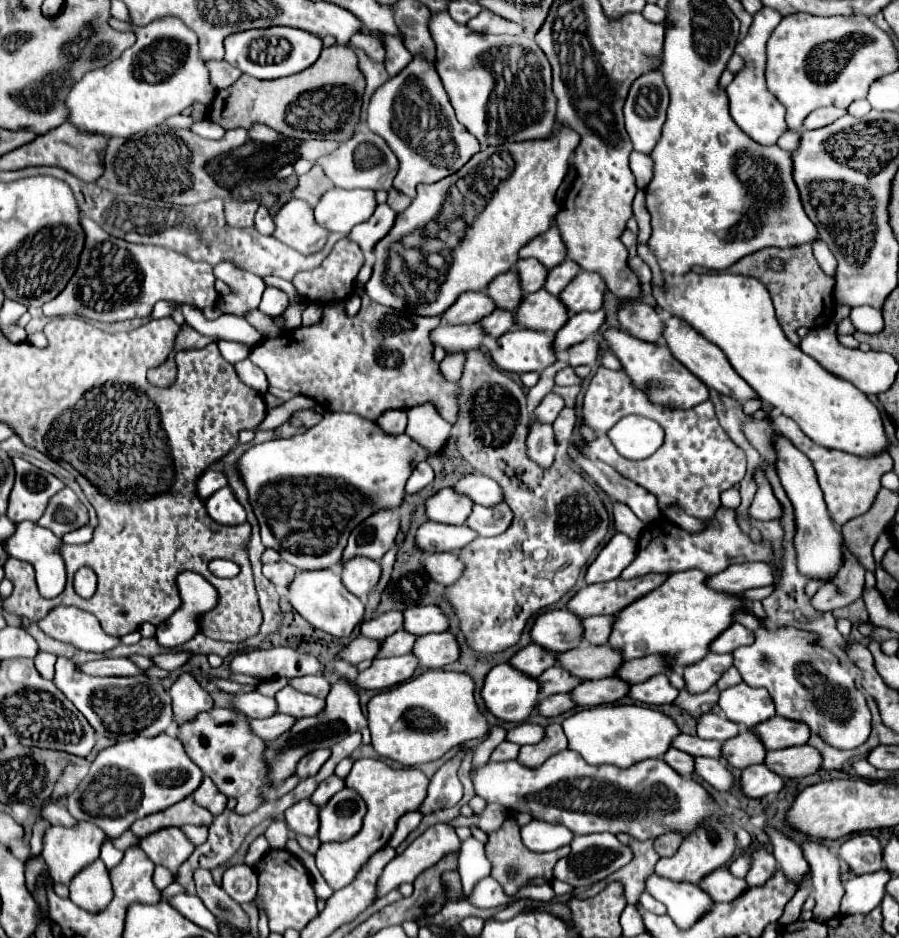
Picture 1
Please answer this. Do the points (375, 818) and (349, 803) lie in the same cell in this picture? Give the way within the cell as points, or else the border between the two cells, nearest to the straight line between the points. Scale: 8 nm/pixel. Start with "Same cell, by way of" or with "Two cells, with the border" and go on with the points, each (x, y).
Two cells, with the border (322, 843), (347, 841), (354, 837), (354, 835), (357, 835), (363, 827), (365, 812), (367, 812), (365, 801), (356, 790), (346, 787)

